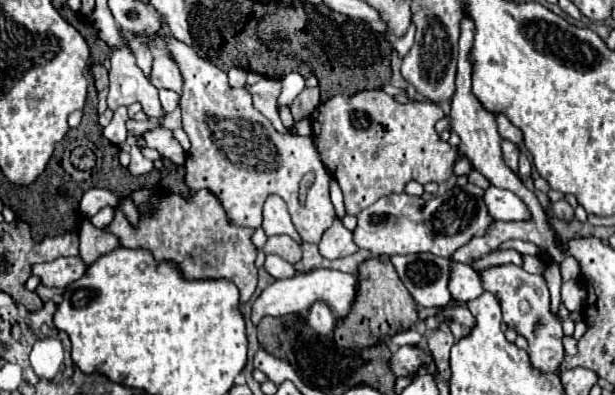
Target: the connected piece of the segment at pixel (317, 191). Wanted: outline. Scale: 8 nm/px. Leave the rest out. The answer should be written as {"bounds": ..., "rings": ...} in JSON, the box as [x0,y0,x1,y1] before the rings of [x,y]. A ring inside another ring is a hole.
{"bounds":[163,17,335,245],"rings":[[[165,17],[163,33],[167,47],[185,79],[179,107],[183,113],[183,131],[191,141],[185,161],[185,183],[191,195],[201,189],[211,191],[221,201],[231,225],[245,225],[253,229],[261,227],[263,201],[269,195],[279,195],[287,203],[291,221],[301,241],[317,245],[335,219],[335,207],[329,197],[331,175],[319,159],[315,141],[311,137],[275,131],[271,121],[253,107],[251,95],[245,89],[233,89],[227,83],[227,75],[219,67],[203,61],[195,49],[173,39]],[[243,123],[251,127],[243,127]],[[307,173],[315,173],[315,181],[305,203],[301,203],[299,183]]]}

